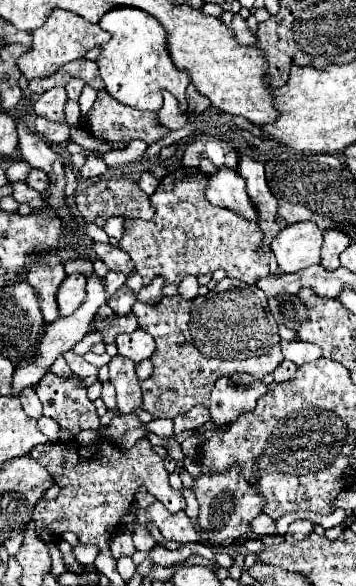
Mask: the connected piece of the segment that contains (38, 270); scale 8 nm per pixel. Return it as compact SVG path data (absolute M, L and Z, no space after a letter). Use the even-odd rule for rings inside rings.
M46 257L30 263L28 267L28 283L38 293L38 305L42 309L44 321L54 323L58 317L58 305L56 305L56 291L60 283L64 281L64 265L60 257Z

